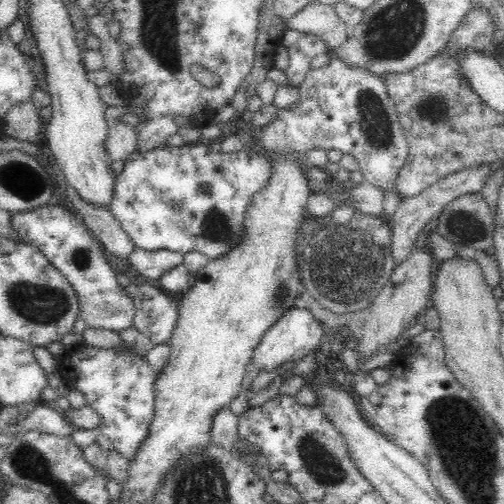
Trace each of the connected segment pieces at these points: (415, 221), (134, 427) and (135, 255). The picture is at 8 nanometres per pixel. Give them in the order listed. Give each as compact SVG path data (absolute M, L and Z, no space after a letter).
M476 165L444 177L423 193L413 197L403 197L390 222L392 229L390 250L394 263L399 265L410 256L410 253L415 249L414 242L416 242L416 237L418 232L422 230L422 226L427 225L432 216L436 216L446 206L446 203L460 195L480 193L489 177L490 165Z
M126 342L120 350L89 345L67 349L57 360L57 385L82 392L85 396L84 404L100 415L97 427L100 433L112 443L116 452L130 460L146 439L154 416L153 386L159 372L150 367L145 356L138 356L134 348L127 347Z
M134 247L129 261L136 272L140 272L142 276L146 276L148 281L155 283L162 274L182 263L182 256L182 253L168 249L149 251Z

